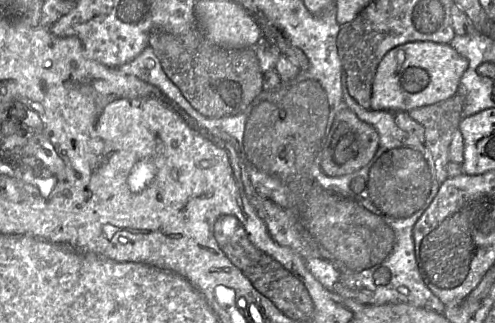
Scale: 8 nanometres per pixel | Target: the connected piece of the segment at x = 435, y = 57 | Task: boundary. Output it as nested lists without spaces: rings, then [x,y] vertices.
[[[412,41],[389,50],[377,66],[372,83],[372,110],[408,112],[435,104],[456,94],[468,61],[450,44]]]

